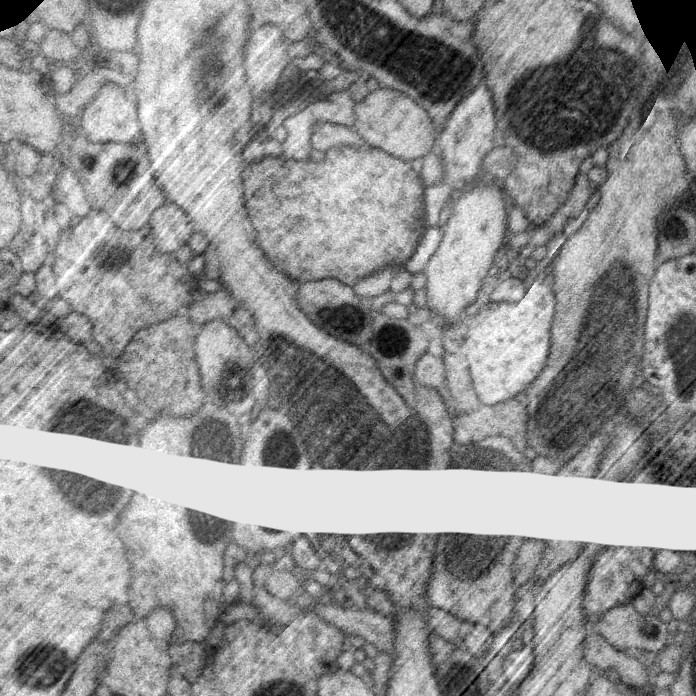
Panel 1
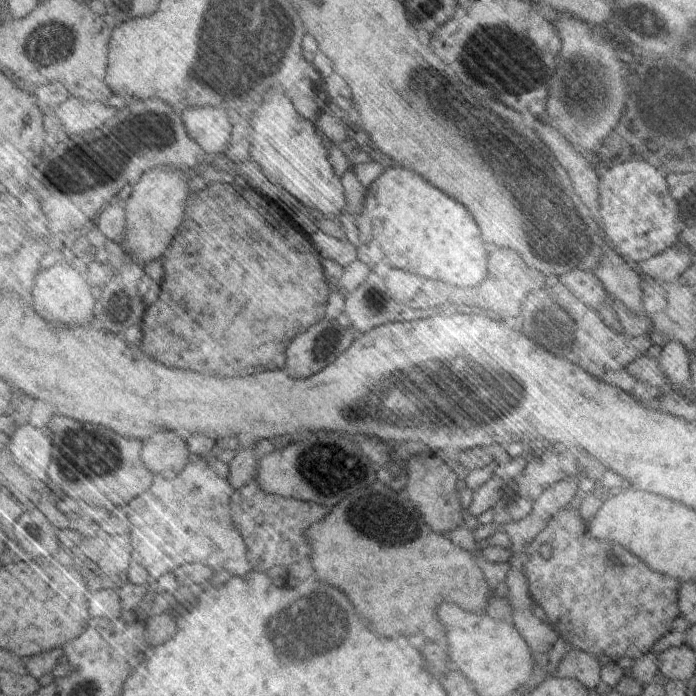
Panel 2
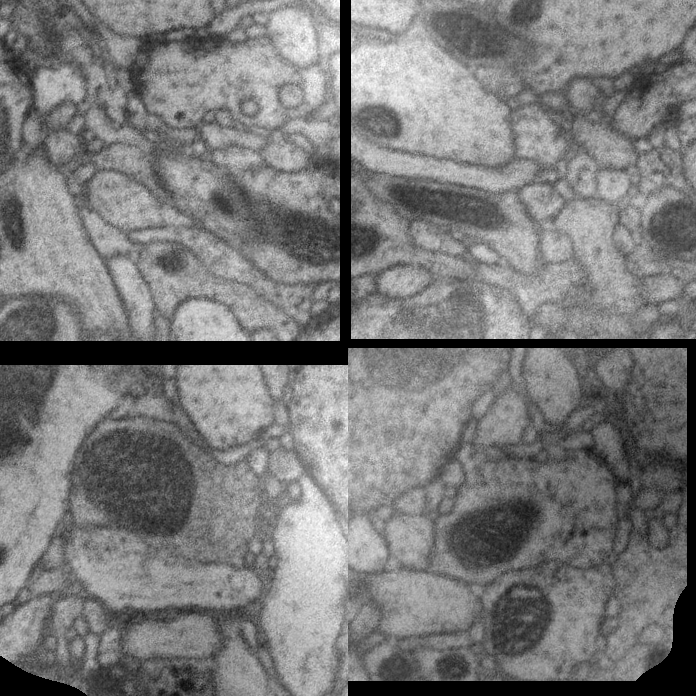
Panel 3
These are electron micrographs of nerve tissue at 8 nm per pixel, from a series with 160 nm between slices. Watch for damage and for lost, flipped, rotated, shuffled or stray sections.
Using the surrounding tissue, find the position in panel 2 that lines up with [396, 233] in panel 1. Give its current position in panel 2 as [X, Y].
[273, 244]

